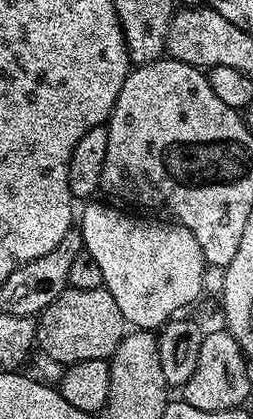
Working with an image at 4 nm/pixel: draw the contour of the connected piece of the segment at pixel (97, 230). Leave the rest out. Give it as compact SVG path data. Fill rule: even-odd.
M93 199L88 202L85 210L79 213L81 244L84 252L95 259L99 271L103 271L103 288L109 292L111 299L119 303L119 311L123 311L126 326L137 331L157 331L167 321L178 316L197 296L205 285L205 269L207 262L195 235L187 231L187 227L176 223L164 225L161 221L145 221L141 217L132 217L124 208L116 204L104 205Z

